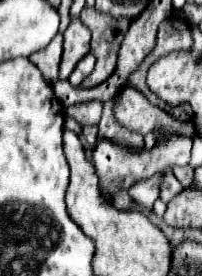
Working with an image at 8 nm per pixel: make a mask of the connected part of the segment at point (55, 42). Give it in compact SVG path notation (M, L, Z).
M56 35L48 47L30 55L30 61L42 71L46 83L54 85L58 81L58 65L62 57L62 35Z

